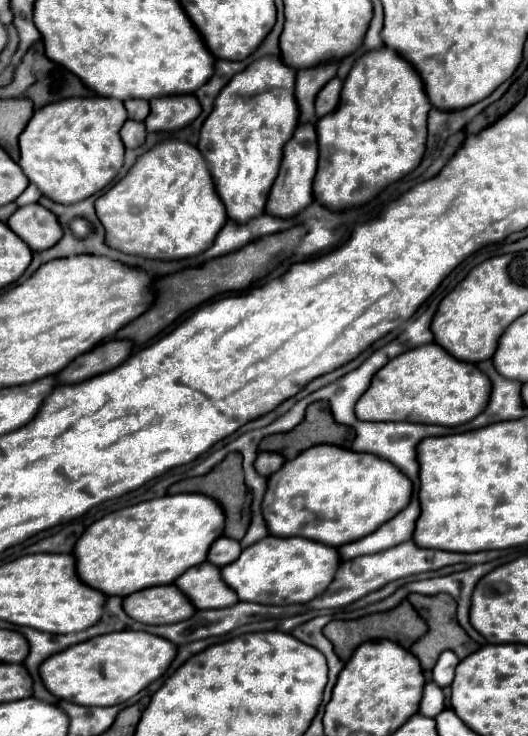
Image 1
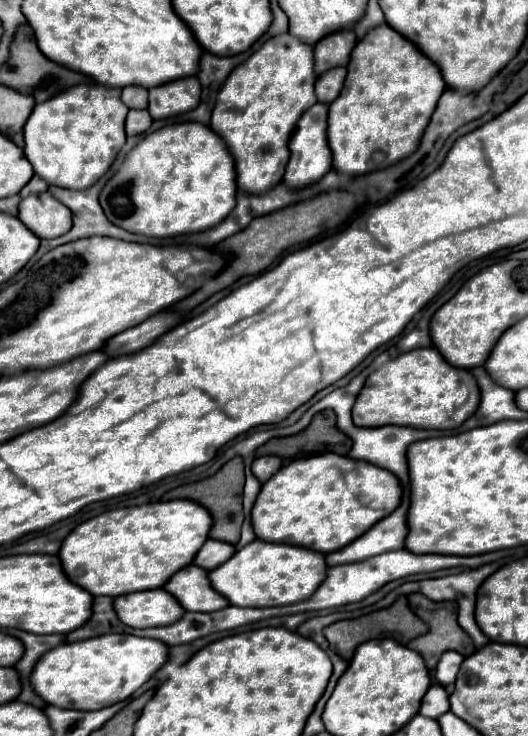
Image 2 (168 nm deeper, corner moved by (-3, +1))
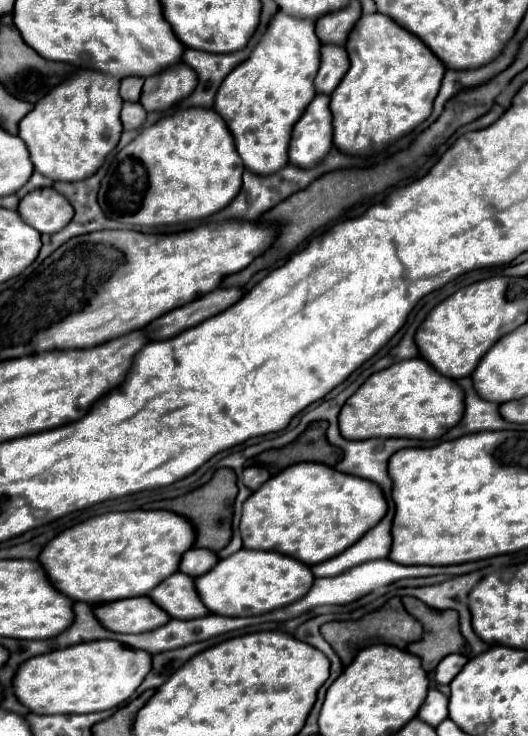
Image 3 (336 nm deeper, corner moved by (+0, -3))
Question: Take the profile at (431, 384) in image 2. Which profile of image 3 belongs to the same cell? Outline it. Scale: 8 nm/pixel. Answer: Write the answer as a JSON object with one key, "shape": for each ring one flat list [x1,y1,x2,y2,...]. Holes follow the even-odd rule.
{"shape":[[415,357,393,363,373,373,343,405,339,413,339,431,345,439,363,441,371,437,407,437,439,439,463,417,463,391,445,375,439,375,425,359]]}

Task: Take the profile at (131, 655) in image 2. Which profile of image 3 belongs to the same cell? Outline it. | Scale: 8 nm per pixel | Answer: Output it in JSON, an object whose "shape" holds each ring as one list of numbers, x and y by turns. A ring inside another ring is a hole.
{"shape":[[111,639,89,641,23,661,13,677,13,691,31,713,95,713,115,709,129,699,149,671,151,655,147,651,135,651]]}

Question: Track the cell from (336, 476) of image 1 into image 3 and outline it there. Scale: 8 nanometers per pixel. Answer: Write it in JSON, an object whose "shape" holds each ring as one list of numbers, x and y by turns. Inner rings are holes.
{"shape":[[297,463,271,477,243,503,243,517,239,529,245,549,279,551,313,567,315,563,323,563,343,553,347,547,351,547,351,543,359,541,359,537,363,537,371,527,375,527,375,523,379,523,385,511,385,499,375,483,339,473,321,463]]}

